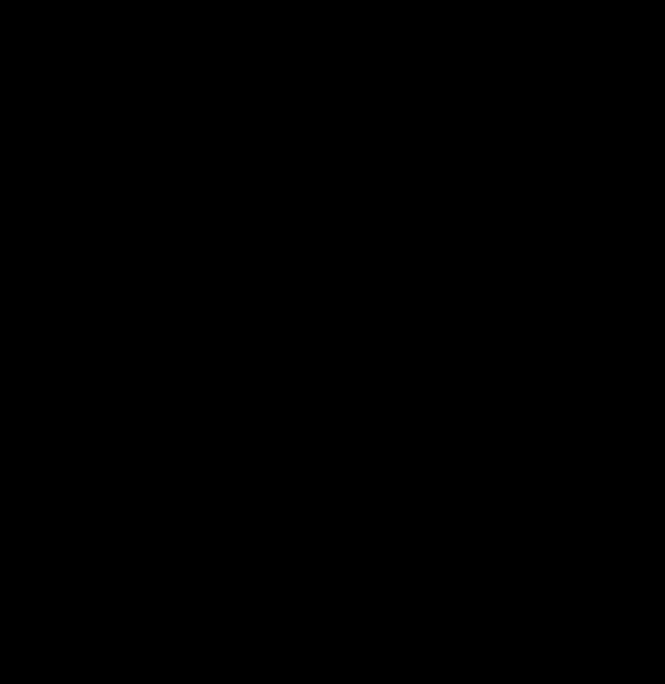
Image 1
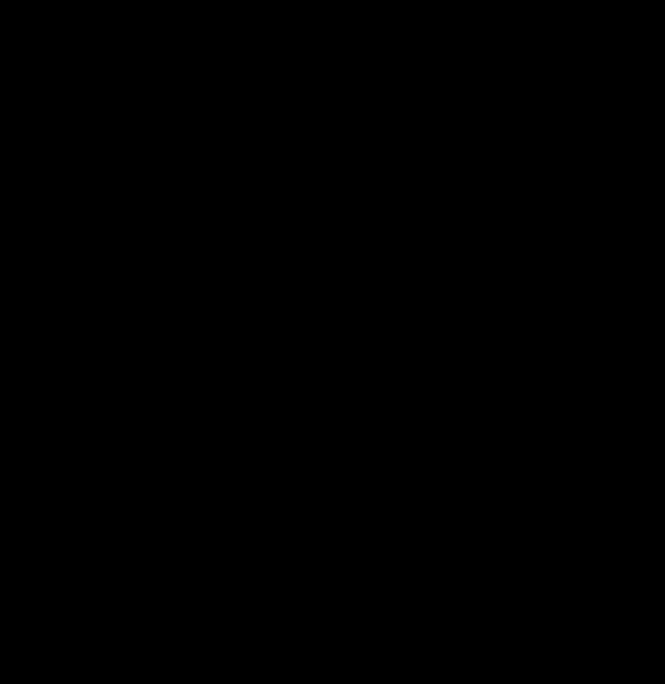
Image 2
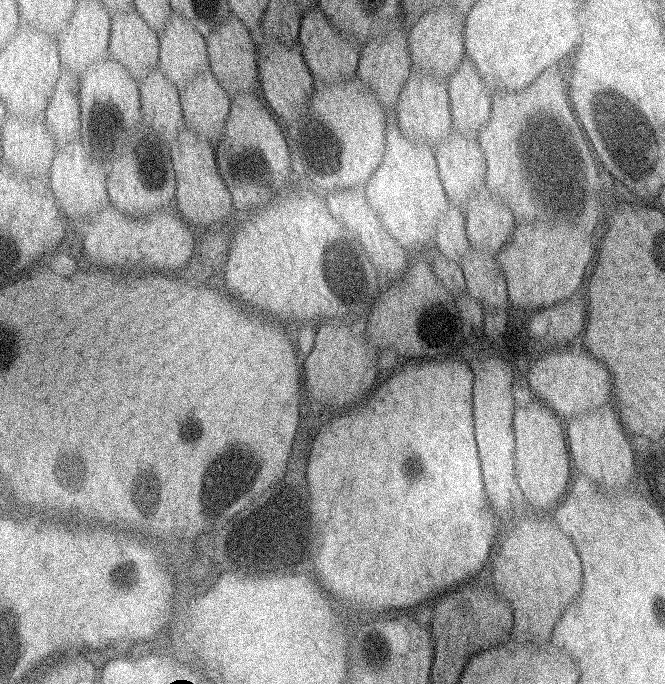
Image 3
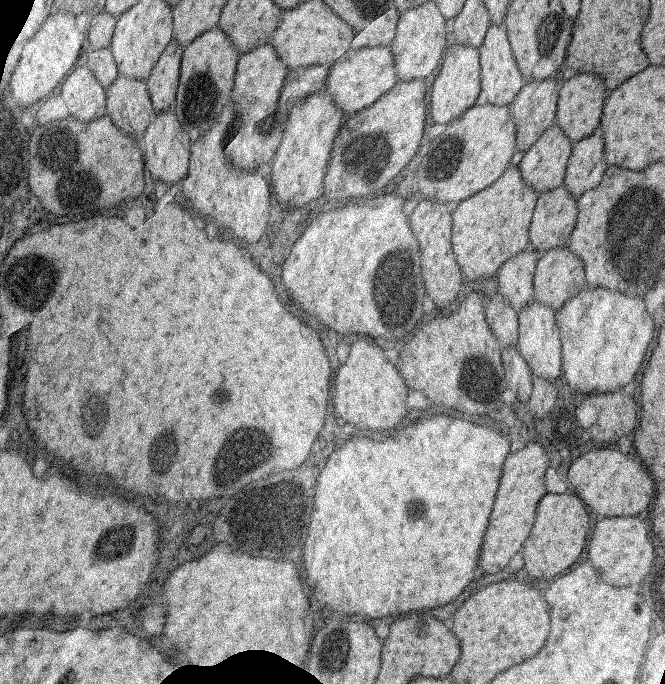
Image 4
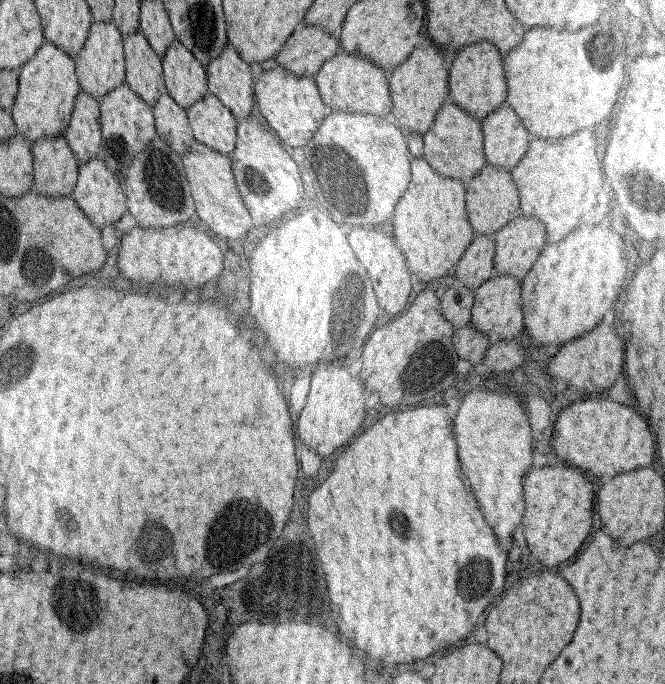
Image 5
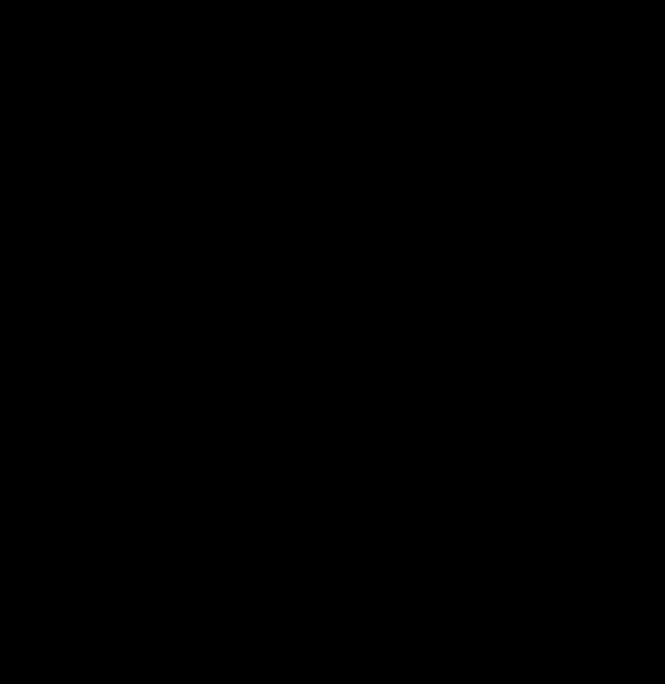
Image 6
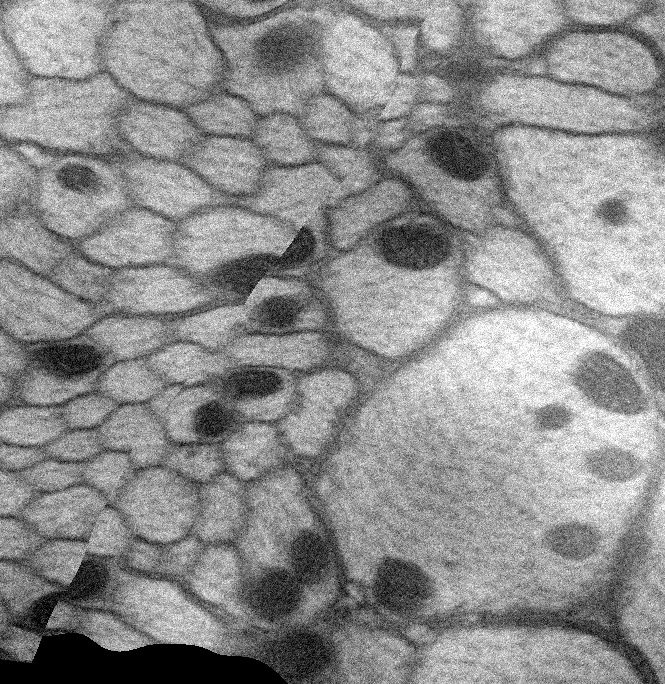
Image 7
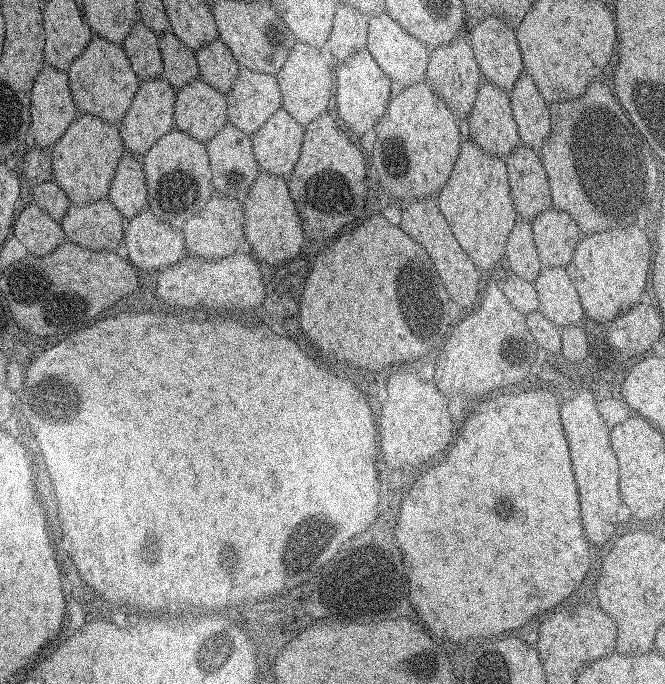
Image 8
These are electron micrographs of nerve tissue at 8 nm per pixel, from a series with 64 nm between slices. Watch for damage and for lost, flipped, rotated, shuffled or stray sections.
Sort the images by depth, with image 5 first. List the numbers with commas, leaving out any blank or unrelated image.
5, 7, 3, 4, 8

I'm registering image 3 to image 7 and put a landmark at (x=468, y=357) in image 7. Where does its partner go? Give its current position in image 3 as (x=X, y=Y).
(x=244, y=341)

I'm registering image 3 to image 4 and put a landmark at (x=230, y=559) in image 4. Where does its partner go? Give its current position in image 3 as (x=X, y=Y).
(x=236, y=588)

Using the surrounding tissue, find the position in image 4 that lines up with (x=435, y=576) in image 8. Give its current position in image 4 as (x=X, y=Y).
(x=328, y=539)

